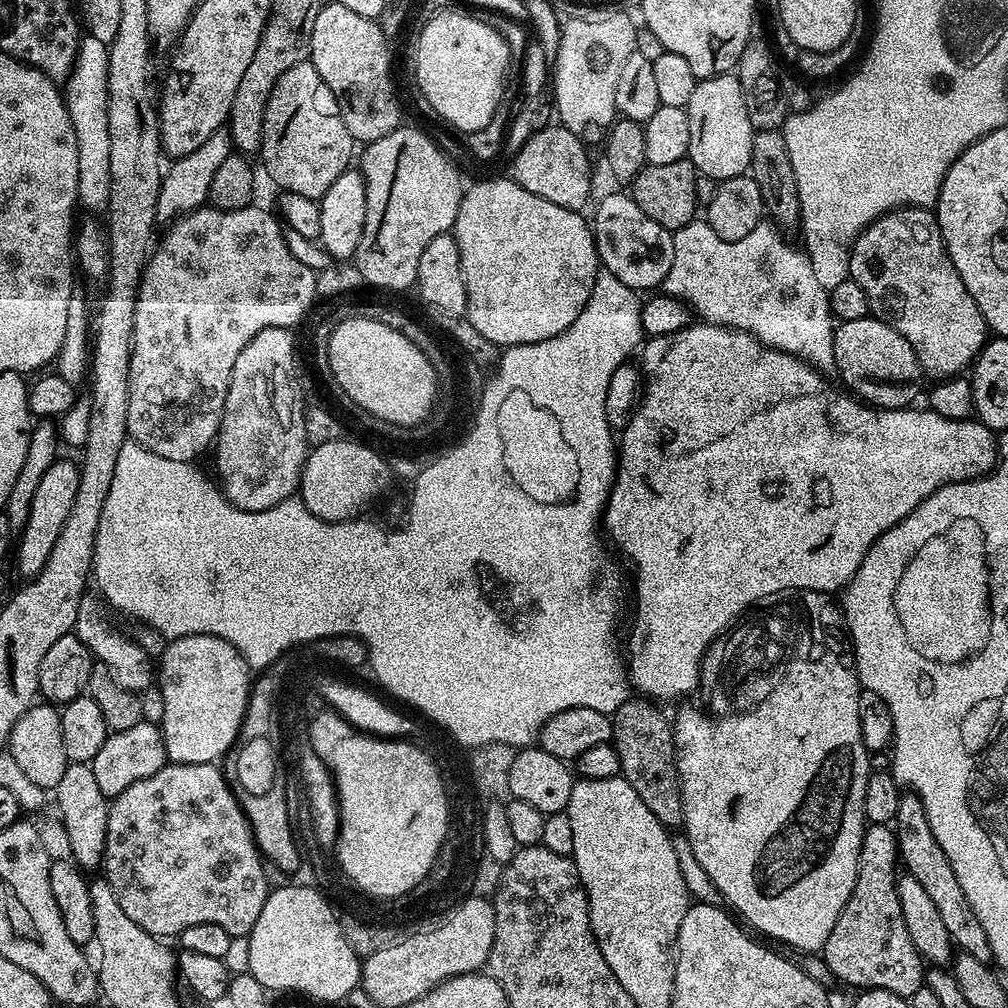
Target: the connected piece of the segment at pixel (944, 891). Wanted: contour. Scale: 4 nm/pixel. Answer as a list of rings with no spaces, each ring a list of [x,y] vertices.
[[[908,790],[898,802],[898,814],[894,821],[896,845],[900,851],[899,863],[907,875],[918,878],[918,883],[926,890],[926,894],[934,902],[938,915],[946,925],[953,945],[959,951],[969,952],[974,958],[985,962],[992,960],[990,940],[986,938],[986,930],[982,930],[982,922],[970,910],[970,902],[966,902],[966,894],[962,894],[962,886],[958,886],[958,878],[954,874],[954,866],[950,866],[950,858],[942,854],[942,846],[938,846],[938,838],[934,838],[934,830],[930,830],[930,818],[926,818],[926,810],[919,796]]]

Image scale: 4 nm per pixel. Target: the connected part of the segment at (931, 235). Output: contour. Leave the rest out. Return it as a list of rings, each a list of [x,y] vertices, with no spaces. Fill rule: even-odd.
[[[898,208],[895,212],[888,212],[885,216],[879,216],[874,223],[866,225],[860,232],[859,238],[852,244],[852,253],[848,256],[848,276],[854,282],[858,282],[858,286],[862,286],[862,290],[866,290],[869,313],[877,316],[882,322],[892,324],[894,330],[898,330],[898,334],[902,334],[906,338],[906,342],[910,342],[910,346],[914,346],[914,354],[920,363],[921,373],[925,377],[933,376],[933,381],[943,382],[949,378],[956,378],[961,374],[967,373],[971,369],[978,353],[990,339],[988,323],[982,318],[982,314],[970,294],[970,290],[966,290],[966,286],[946,250],[940,227],[936,221],[935,211],[927,208]]]

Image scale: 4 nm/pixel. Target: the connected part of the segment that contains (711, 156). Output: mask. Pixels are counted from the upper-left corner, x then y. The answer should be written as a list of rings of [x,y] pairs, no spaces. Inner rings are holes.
[[[735,75],[712,76],[709,80],[699,81],[687,109],[690,118],[690,146],[687,159],[692,161],[697,173],[709,176],[711,180],[717,182],[745,175],[752,163],[754,129],[750,114],[747,113],[746,98],[742,94],[742,86],[736,81]]]

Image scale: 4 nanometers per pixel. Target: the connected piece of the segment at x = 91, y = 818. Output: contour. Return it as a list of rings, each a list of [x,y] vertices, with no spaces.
[[[69,763],[66,774],[62,774],[62,782],[54,790],[56,804],[60,807],[60,820],[64,823],[64,832],[68,835],[68,848],[71,859],[81,869],[99,869],[104,863],[104,843],[108,829],[109,797],[98,790],[98,781],[94,779],[91,764]]]

